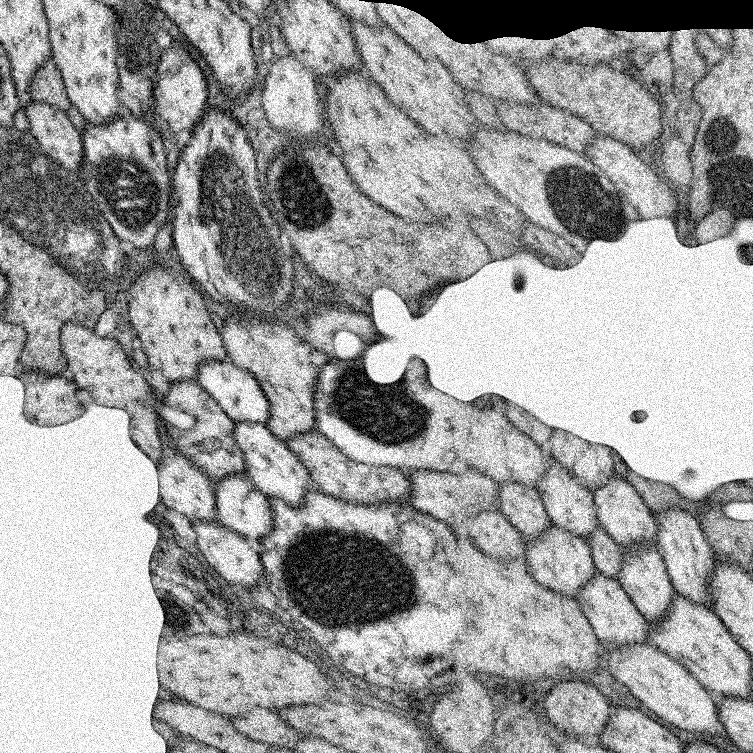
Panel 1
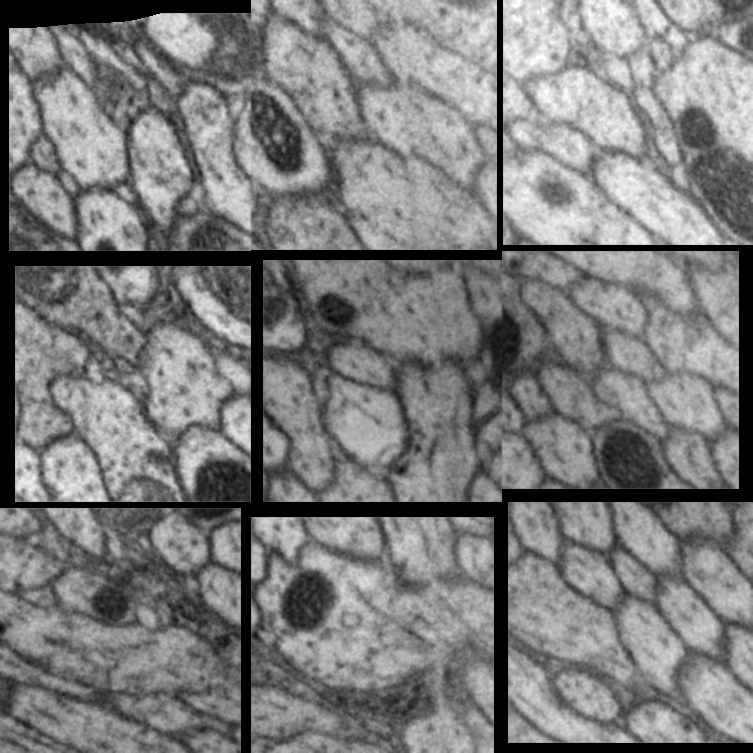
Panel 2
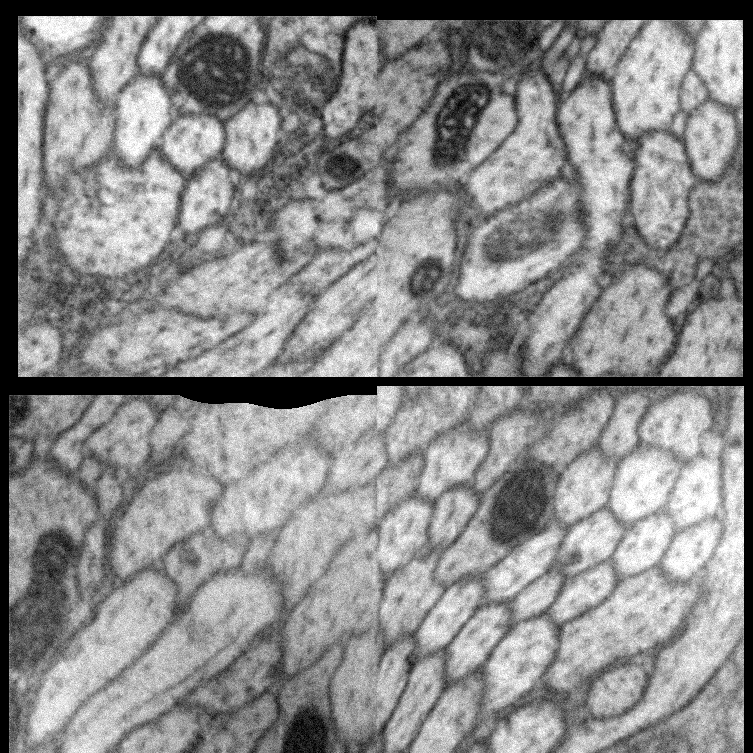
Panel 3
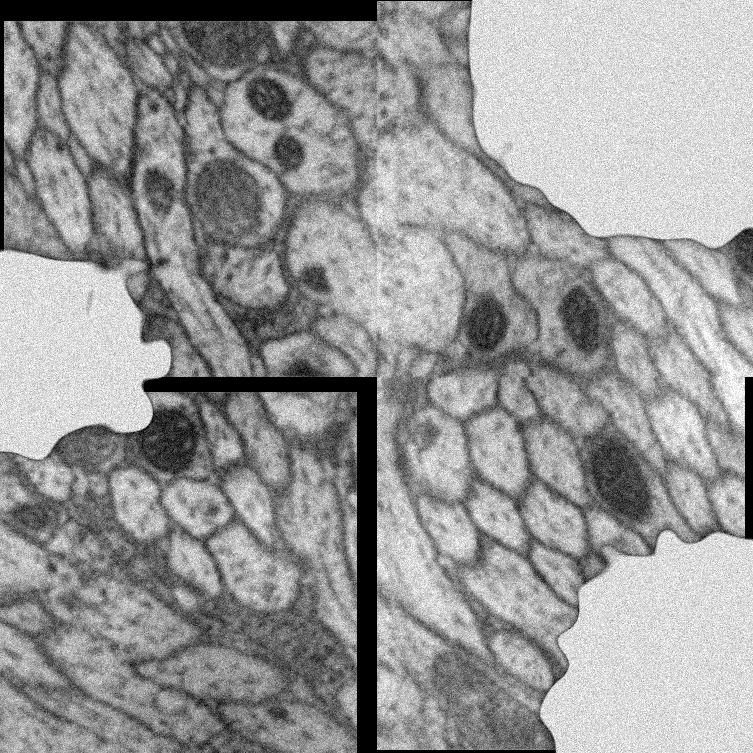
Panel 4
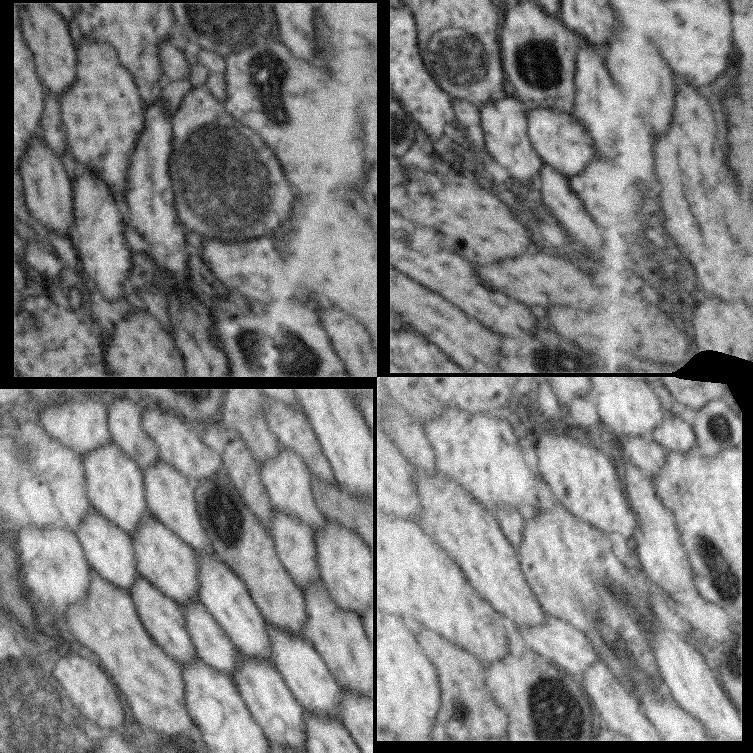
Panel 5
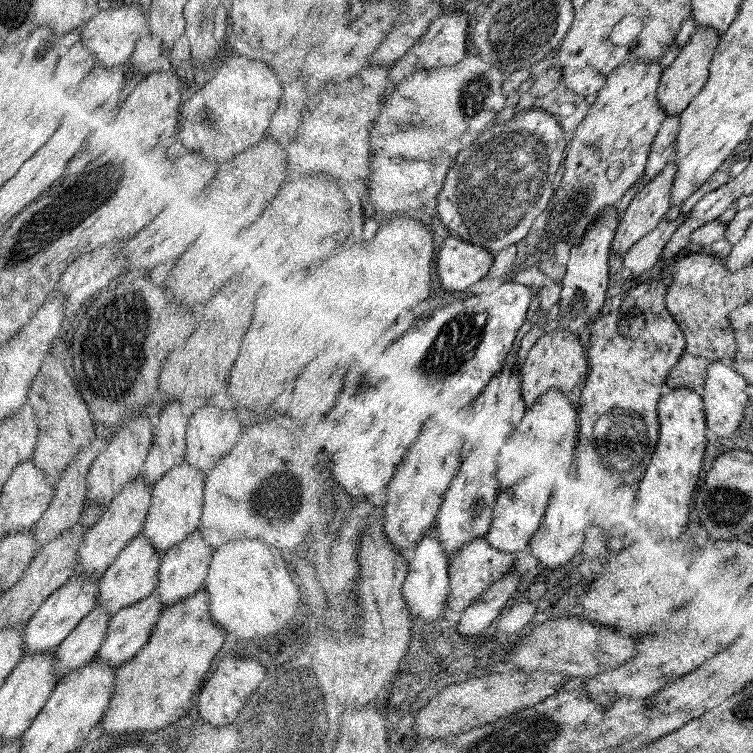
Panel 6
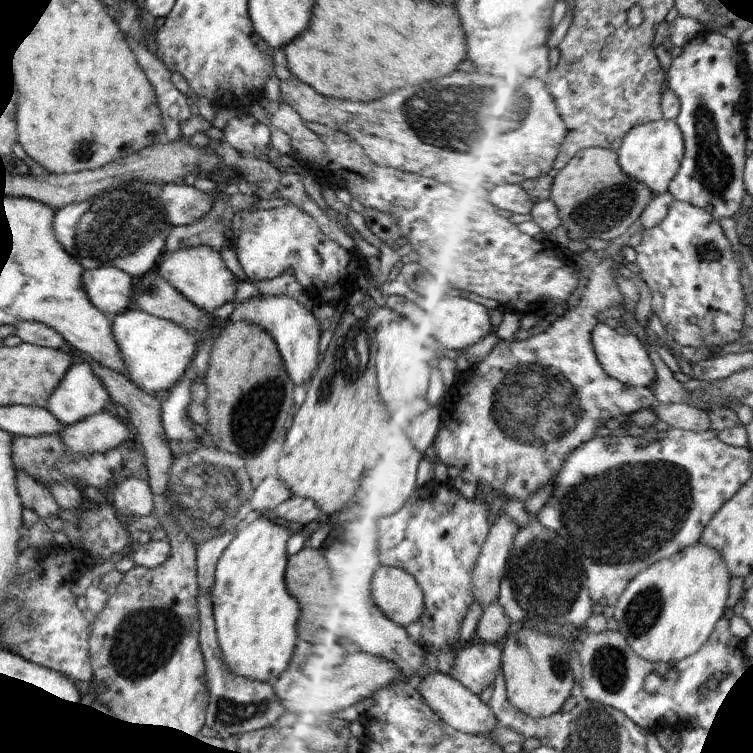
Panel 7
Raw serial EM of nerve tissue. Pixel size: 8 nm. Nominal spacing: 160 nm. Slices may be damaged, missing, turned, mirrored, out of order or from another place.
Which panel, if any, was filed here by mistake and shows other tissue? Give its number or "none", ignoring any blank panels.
7

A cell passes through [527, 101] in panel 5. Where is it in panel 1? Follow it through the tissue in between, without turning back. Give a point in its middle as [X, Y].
[200, 431]

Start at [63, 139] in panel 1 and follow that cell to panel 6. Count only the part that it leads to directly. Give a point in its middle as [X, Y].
[649, 207]

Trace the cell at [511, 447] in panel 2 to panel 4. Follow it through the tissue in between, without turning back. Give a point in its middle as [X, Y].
[498, 452]

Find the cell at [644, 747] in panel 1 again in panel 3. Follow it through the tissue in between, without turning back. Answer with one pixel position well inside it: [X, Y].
[518, 740]

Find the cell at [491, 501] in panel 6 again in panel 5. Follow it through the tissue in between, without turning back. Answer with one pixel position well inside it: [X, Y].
[596, 102]

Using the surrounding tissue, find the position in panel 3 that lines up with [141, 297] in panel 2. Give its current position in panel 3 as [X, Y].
[655, 211]

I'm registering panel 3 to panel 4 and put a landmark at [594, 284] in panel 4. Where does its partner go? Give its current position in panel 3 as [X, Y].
[177, 750]

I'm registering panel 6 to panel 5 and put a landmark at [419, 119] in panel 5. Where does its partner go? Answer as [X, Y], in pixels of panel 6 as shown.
[681, 491]

